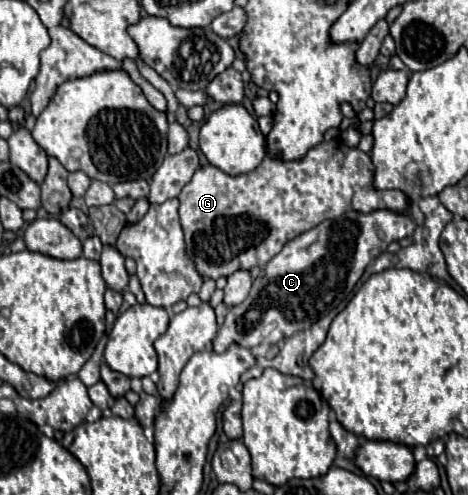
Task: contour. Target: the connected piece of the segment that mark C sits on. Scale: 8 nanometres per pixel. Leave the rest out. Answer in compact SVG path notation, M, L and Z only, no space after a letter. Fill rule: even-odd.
M377 209L371 213L349 211L335 221L323 221L301 233L265 265L261 275L253 281L249 297L229 309L225 323L219 327L219 333L211 343L211 351L223 353L231 343L249 349L257 345L273 345L311 327L351 295L369 261L385 253L391 241L409 237L413 231L415 221L409 213Z

